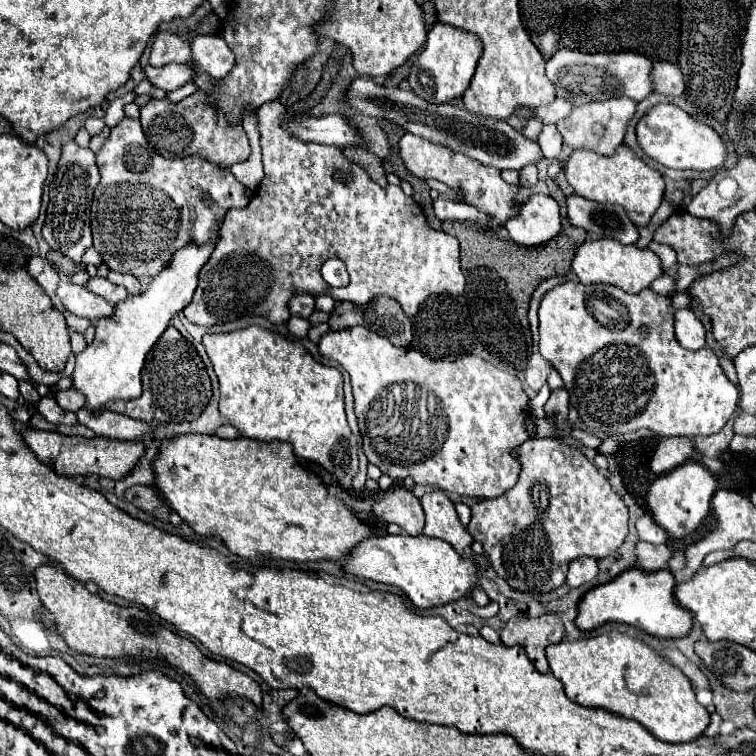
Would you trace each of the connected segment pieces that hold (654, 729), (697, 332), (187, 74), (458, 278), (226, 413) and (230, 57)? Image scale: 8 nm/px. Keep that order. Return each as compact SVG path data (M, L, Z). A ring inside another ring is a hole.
M620 632L594 638L562 640L546 648L552 674L564 684L566 696L576 704L602 708L612 714L634 718L664 742L690 742L706 730L708 710L696 700L690 680L642 640Z
M692 310L674 312L674 332L678 342L686 350L700 350L704 346L706 330Z
M168 64L168 66L160 66L160 68L154 68L154 66L146 66L144 68L144 74L146 74L146 80L156 86L156 88L162 88L166 92L170 90L176 90L180 86L184 86L186 82L194 80L194 74L192 74L192 68L188 64L184 66L178 66L178 64Z
M278 100L262 104L258 110L266 176L246 208L232 209L226 214L224 226L220 228L222 236L198 274L198 288L192 302L184 308L184 316L202 326L232 322L242 316L264 316L272 324L284 324L290 318L288 300L302 292L312 296L328 294L334 300L348 300L354 304L366 304L376 296L388 296L402 306L406 316L414 316L430 294L462 294L466 282L460 268L458 240L446 232L432 230L414 198L408 198L400 186L378 186L362 166L344 156L344 148L300 142L290 136L280 128L284 122L282 110L286 108ZM348 170L352 170L352 180L348 184L336 180L336 174L348 174ZM328 258L340 258L346 264L350 274L348 286L332 288L324 282L320 268Z
M248 326L228 334L206 334L202 338L214 374L220 382L220 414L238 428L240 436L256 440L282 440L294 446L294 456L310 460L326 468L340 484L348 484L358 472L356 438L350 432L344 414L342 374L336 368L326 368L316 362L300 342L290 342L276 332L260 326Z
M218 34L196 36L190 42L192 60L196 60L212 78L220 80L234 68L234 52Z

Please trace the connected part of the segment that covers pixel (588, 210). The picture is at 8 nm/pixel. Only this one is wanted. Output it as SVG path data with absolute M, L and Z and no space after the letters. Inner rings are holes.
M574 194L568 196L568 218L574 226L602 238L614 238L622 244L634 244L638 240L638 228L618 204L600 204Z

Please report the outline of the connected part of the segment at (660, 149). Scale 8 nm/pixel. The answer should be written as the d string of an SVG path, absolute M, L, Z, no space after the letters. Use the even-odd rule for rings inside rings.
M674 104L652 106L636 124L636 138L640 148L656 162L678 170L714 170L722 168L726 146L722 138L706 124L694 120L688 112Z

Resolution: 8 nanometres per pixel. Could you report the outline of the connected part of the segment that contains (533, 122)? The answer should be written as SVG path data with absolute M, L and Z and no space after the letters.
M530 118L530 122L520 130L524 136L528 136L528 140L538 140L538 134L540 134L540 130L542 130L542 122L538 122L536 118Z

